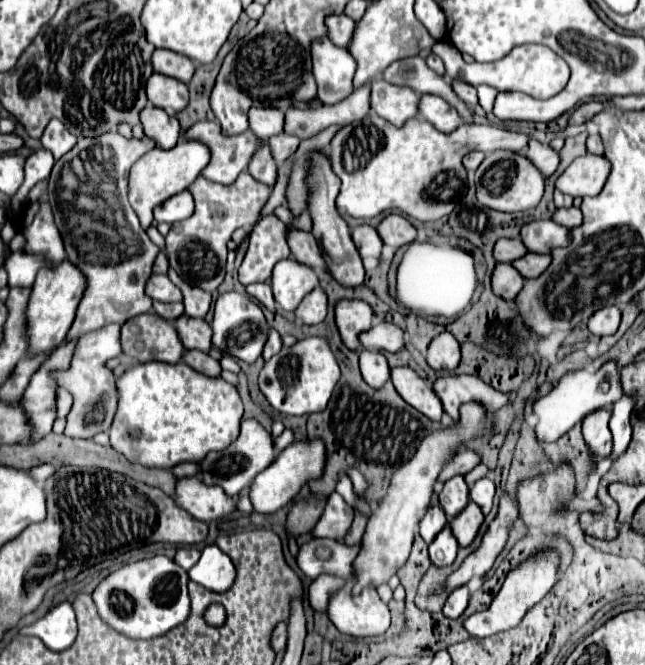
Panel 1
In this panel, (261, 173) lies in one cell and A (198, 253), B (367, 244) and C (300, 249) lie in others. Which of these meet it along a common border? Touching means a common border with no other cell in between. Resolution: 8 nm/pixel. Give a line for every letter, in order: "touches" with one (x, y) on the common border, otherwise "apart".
A: touches (258, 179)
B: apart
C: apart

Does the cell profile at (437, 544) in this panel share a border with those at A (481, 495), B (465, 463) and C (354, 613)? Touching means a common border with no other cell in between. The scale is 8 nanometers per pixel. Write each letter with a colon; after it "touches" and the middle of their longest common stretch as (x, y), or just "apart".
A: apart
B: apart
C: apart

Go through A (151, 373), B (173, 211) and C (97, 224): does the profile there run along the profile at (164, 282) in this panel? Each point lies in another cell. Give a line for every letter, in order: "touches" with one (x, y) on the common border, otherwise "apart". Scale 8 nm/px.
A: apart
B: apart
C: touches (145, 288)

